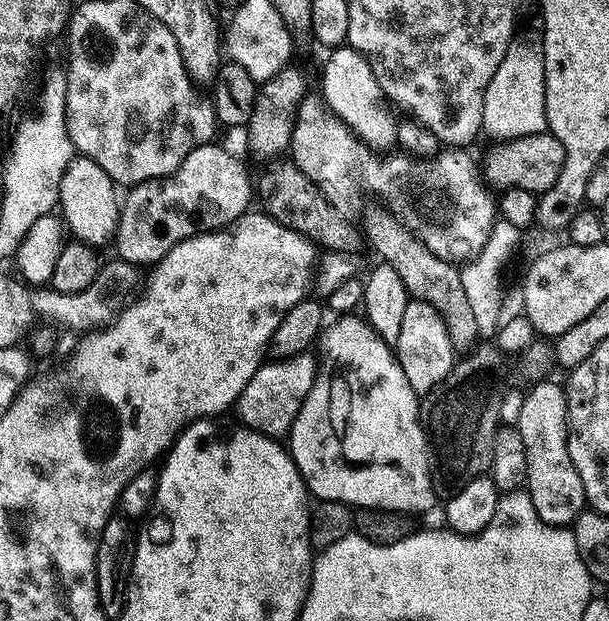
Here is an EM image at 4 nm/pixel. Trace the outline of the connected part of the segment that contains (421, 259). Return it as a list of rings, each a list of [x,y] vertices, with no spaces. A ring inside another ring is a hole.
[[[386,213],[371,215],[369,223],[363,226],[368,245],[369,242],[373,245],[378,259],[390,262],[399,272],[410,299],[418,298],[431,304],[431,308],[443,316],[443,324],[447,324],[447,336],[451,336],[454,351],[468,352],[474,349],[479,342],[479,324],[475,324],[475,312],[467,300],[460,269],[454,263],[437,256],[396,213]]]

